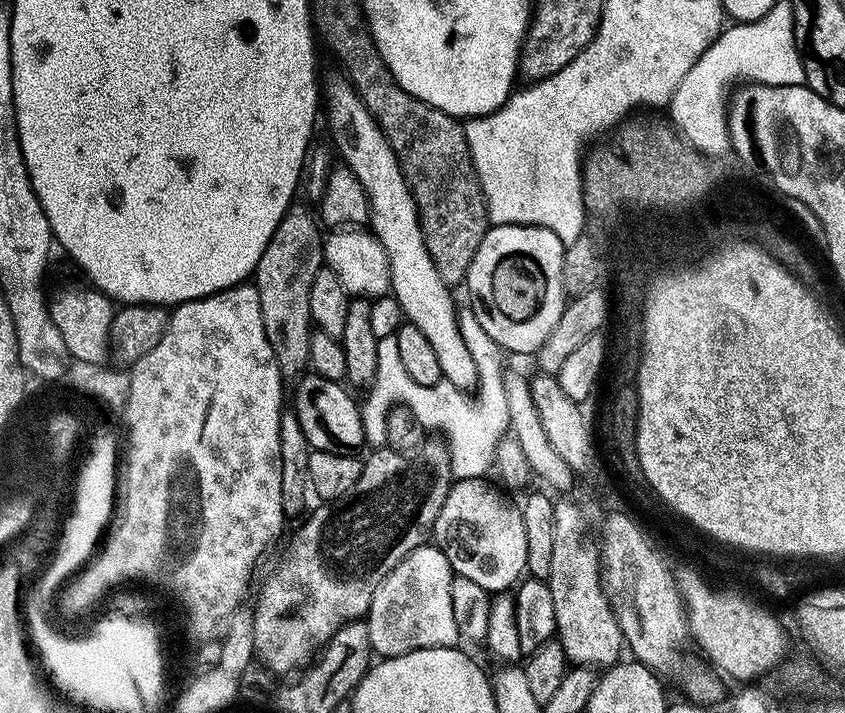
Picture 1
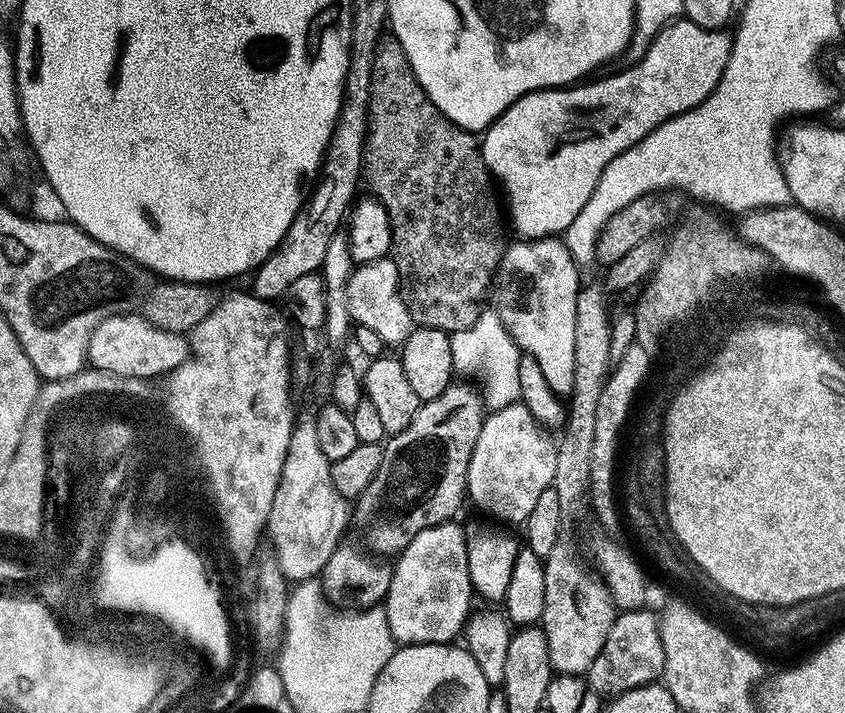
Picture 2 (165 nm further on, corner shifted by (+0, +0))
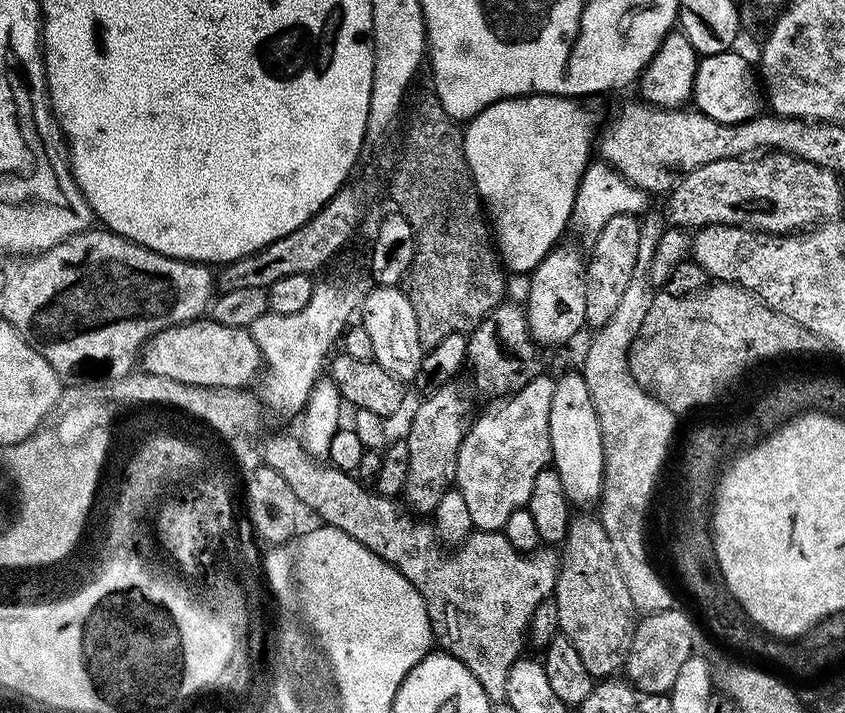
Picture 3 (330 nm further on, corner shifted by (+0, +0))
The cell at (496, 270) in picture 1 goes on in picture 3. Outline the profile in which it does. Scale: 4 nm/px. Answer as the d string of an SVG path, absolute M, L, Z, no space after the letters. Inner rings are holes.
M579 371L555 377L553 398L550 400L549 438L552 451L550 464L562 478L562 486L566 490L569 501L581 500L584 504L590 503L591 500L592 503L599 501L600 491L604 489L602 430L598 426L598 414L594 410L594 402L590 402L590 390Z

